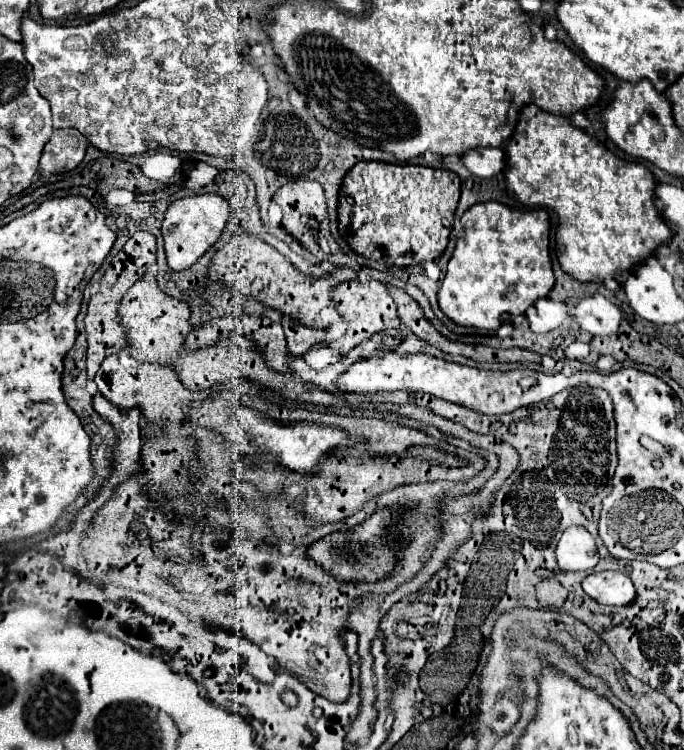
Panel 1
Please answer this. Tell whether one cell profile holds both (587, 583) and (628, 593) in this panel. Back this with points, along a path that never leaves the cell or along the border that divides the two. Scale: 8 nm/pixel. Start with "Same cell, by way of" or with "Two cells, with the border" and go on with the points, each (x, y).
Same cell, by way of (608, 590)

